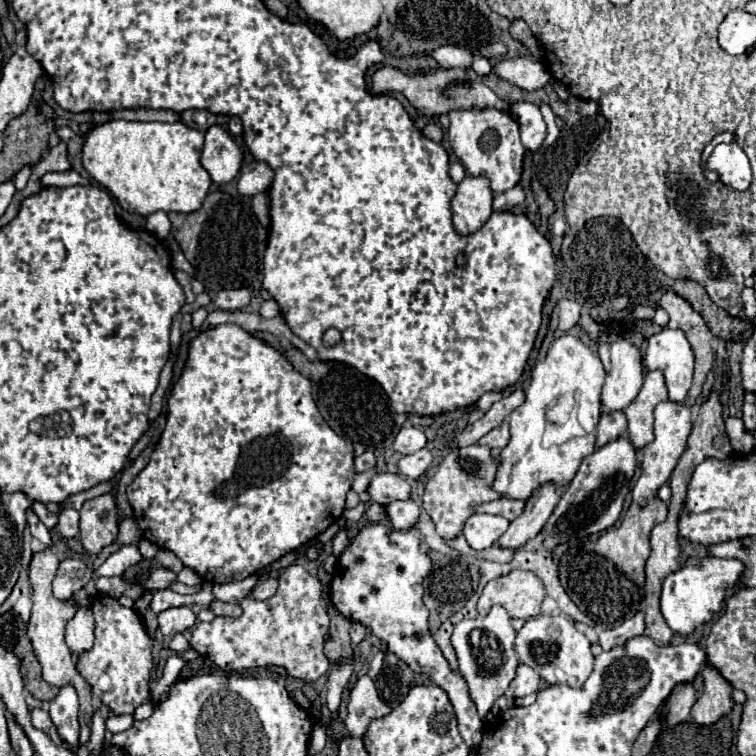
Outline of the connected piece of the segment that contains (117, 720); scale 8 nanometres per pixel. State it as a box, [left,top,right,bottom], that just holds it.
[106,716,134,734]

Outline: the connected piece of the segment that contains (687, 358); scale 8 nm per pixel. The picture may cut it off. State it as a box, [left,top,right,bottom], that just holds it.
[646,328,694,402]

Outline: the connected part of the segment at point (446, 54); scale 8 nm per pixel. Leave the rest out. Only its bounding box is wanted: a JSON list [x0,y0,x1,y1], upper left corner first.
[432,46,472,68]

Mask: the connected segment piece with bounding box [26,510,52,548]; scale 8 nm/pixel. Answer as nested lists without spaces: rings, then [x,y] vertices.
[[[28,510],[26,514],[28,514],[28,526],[30,526],[32,536],[34,536],[34,538],[38,538],[40,542],[44,542],[44,544],[50,548],[50,546],[52,546],[52,538],[50,538],[48,528],[38,520],[38,516],[36,516],[32,510]]]

